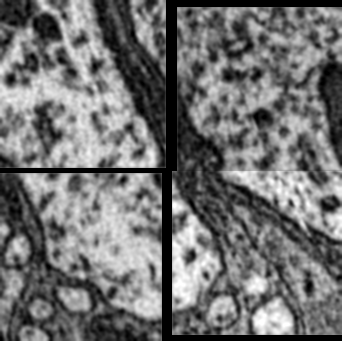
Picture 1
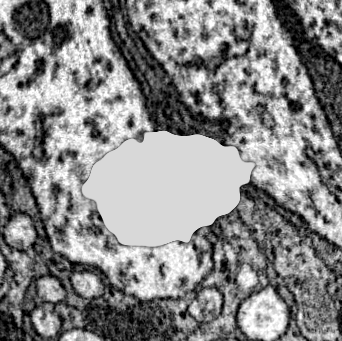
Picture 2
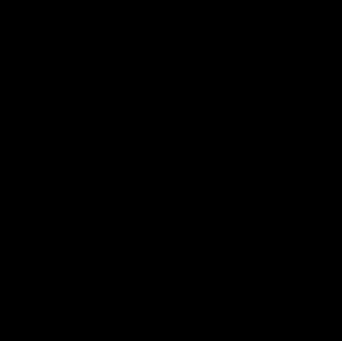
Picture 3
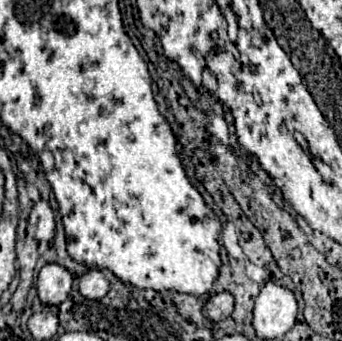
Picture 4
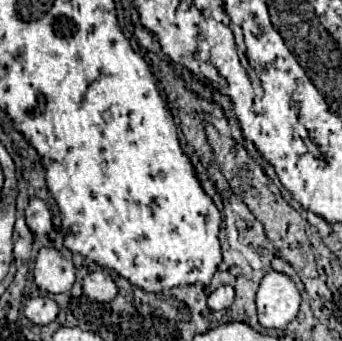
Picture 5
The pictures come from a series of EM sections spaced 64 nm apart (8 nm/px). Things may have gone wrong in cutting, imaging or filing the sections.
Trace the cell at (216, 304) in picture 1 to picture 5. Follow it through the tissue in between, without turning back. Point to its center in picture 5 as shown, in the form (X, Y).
(220, 300)

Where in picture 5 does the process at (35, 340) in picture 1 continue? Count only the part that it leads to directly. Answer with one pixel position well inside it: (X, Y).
(41, 311)

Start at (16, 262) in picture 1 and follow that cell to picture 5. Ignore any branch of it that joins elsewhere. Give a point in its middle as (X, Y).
(39, 217)

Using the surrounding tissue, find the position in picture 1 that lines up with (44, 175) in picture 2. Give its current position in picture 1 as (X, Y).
(48, 190)

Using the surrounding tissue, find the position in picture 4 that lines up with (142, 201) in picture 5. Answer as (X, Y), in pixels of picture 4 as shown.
(139, 204)

